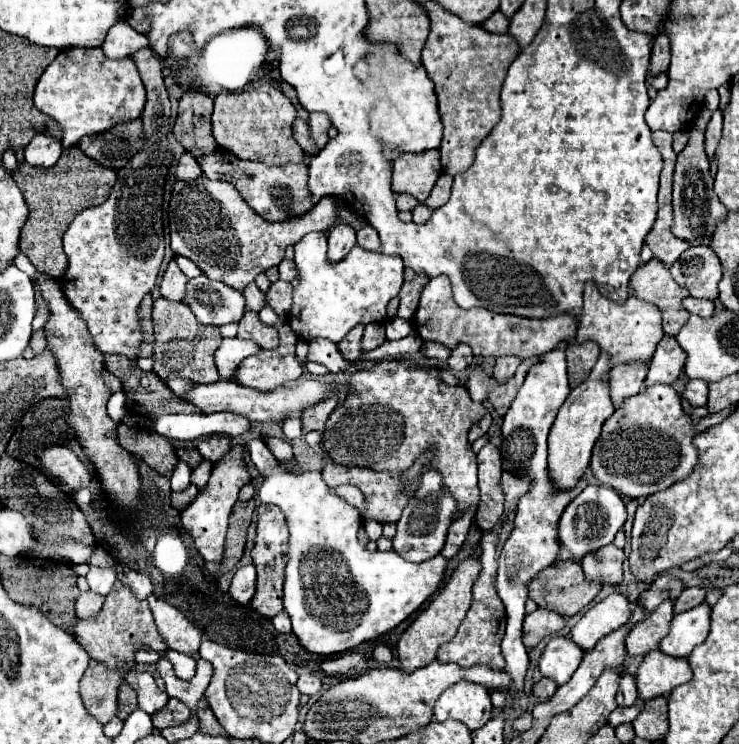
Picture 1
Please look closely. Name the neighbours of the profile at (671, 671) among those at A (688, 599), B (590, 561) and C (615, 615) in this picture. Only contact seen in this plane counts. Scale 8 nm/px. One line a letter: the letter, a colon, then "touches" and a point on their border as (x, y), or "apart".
A: apart
B: apart
C: apart

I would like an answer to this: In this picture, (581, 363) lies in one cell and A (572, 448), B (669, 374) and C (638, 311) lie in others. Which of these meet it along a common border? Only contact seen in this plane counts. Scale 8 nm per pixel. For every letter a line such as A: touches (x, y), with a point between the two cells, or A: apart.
A: touches (589, 372)
B: apart
C: touches (591, 340)

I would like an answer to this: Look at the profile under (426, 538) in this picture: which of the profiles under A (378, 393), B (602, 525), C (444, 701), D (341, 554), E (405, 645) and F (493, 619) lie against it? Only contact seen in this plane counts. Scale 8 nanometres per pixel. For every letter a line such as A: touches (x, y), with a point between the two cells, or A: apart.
A: touches (445, 488)
B: apart
C: apart
D: touches (410, 560)
E: apart
F: apart

